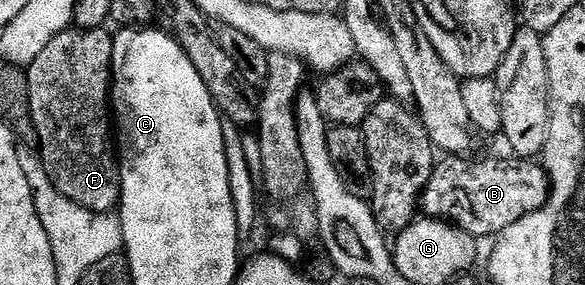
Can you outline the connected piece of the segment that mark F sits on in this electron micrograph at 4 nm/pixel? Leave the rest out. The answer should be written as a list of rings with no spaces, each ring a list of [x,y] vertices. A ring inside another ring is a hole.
[[[103,27],[59,33],[26,69],[28,112],[32,115],[35,140],[40,140],[40,163],[60,194],[95,213],[111,213],[120,204],[120,162],[114,152],[114,129],[110,124],[113,34],[107,31]],[[58,63],[60,87],[72,85],[72,97],[102,97],[100,105],[96,101],[84,101],[80,107],[70,105],[70,111],[78,111],[70,113],[70,133],[66,133],[68,129],[58,129]]]

